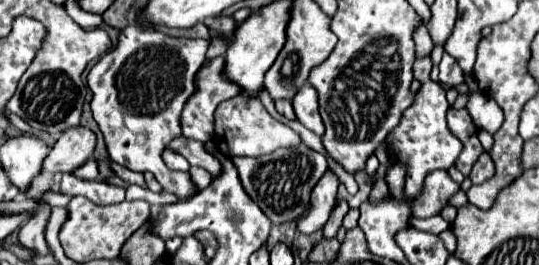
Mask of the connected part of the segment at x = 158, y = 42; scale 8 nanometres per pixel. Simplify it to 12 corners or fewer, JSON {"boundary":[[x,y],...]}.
{"boundary":[[125,26],[91,68],[111,160],[193,198],[161,152],[209,40]]}

